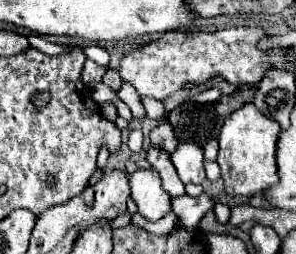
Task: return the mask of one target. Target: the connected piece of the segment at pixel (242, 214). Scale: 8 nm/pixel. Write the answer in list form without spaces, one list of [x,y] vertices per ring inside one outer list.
[[[236,205],[232,207],[232,217],[230,217],[230,225],[240,225],[242,221],[250,219],[250,205]]]

